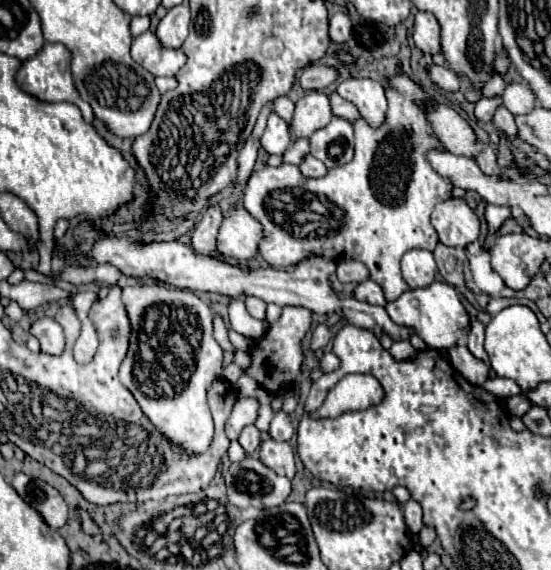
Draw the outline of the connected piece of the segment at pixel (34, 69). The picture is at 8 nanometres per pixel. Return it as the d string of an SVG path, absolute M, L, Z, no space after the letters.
M46 43L44 49L40 51L40 55L32 57L32 59L26 59L18 71L18 77L16 81L20 83L20 87L26 91L26 93L32 93L34 95L34 85L42 85L42 91L36 91L36 95L42 99L42 101L50 101L50 103L56 103L56 101L68 101L68 103L74 103L80 107L84 119L88 123L94 121L94 111L90 107L90 103L86 103L76 85L74 85L74 79L72 79L72 71L70 71L70 63L72 63L72 53L60 45L60 43Z

